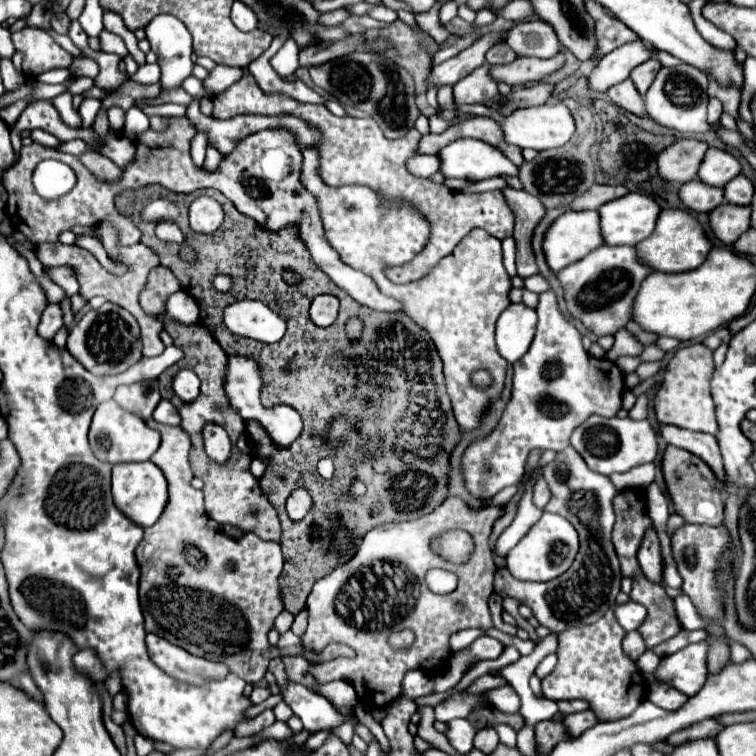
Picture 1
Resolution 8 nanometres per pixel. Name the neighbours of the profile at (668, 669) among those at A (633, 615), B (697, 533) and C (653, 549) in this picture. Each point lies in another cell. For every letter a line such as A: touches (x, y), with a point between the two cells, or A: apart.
A: apart
B: touches (706, 658)
C: apart

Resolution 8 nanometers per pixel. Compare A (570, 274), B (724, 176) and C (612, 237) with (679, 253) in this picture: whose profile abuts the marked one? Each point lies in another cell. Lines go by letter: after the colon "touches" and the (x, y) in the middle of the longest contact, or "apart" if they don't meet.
A: touches (641, 260)
B: apart
C: touches (654, 228)

